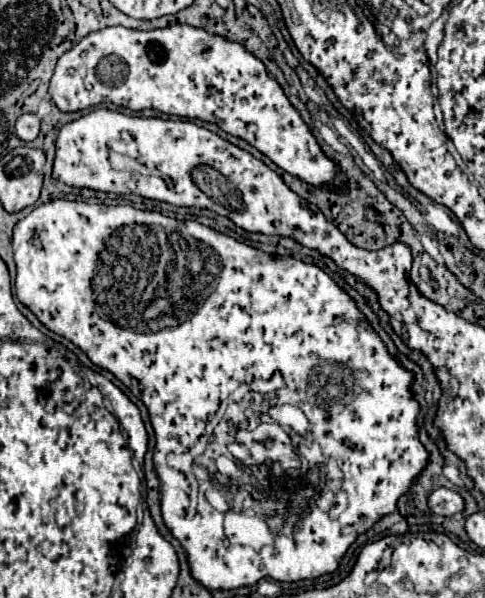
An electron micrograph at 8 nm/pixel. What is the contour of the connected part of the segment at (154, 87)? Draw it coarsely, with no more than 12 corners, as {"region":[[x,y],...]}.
{"region":[[193,26],[85,36],[61,112],[217,124],[313,186],[337,166],[261,60]]}

